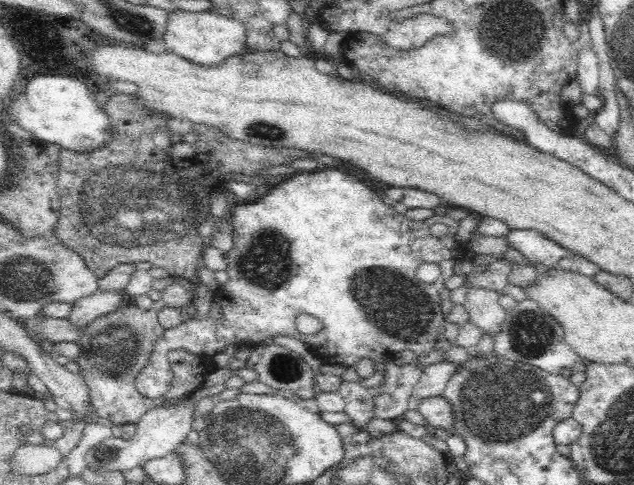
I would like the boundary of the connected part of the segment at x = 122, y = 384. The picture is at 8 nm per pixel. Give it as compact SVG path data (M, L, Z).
M134 301L86 325L85 333L76 341L80 356L73 361L79 365L78 375L88 386L88 400L96 417L108 419L115 425L127 422L137 425L150 409L162 404L160 399L144 397L136 389L135 379L152 361L156 341L163 333L157 311L141 309Z

